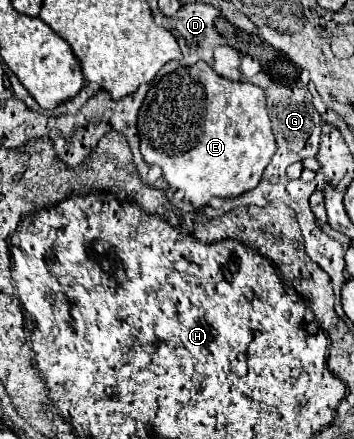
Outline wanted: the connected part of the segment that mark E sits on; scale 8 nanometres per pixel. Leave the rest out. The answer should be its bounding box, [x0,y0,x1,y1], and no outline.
[138,62,276,206]

